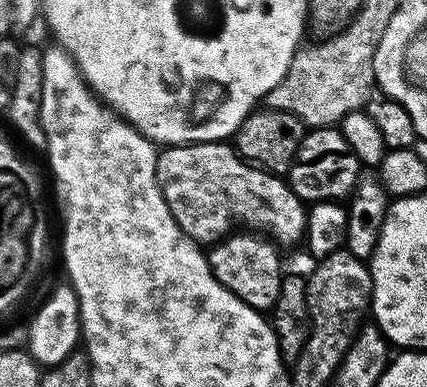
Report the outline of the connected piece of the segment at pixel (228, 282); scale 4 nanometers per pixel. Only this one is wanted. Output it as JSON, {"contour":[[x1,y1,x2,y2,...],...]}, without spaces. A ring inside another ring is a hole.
{"contour":[[228,235,218,241,206,253,211,273,217,282,221,282,221,286,225,286,225,290,229,290,229,294,241,298,245,306,264,314,270,313,281,294,281,282,285,275,283,264,279,261,279,252,269,241,259,236,235,235]]}

